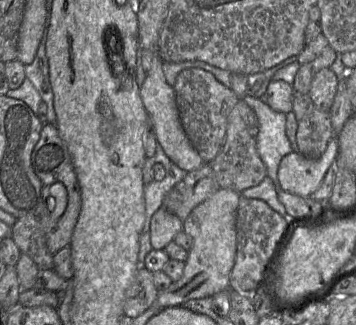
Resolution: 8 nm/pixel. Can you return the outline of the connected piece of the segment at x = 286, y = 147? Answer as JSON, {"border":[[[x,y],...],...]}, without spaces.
{"border":[[[250,94],[240,99],[254,110],[258,118],[257,150],[278,194],[282,190],[278,180],[280,162],[285,155],[294,151],[286,134],[286,113],[271,109],[260,98]]]}

